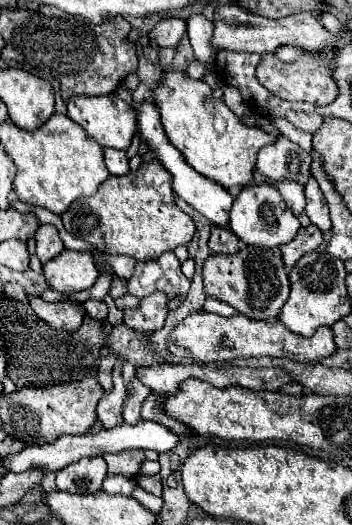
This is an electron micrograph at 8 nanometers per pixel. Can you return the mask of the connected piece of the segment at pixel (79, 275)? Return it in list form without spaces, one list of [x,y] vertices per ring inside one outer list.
[[[64,251],[44,263],[42,269],[48,285],[62,295],[72,295],[90,289],[100,275],[94,265],[94,259],[88,253],[78,251]]]

